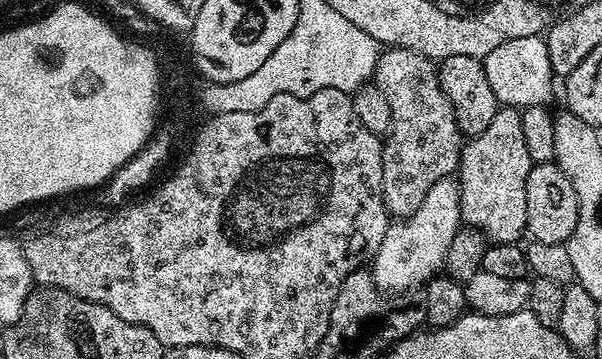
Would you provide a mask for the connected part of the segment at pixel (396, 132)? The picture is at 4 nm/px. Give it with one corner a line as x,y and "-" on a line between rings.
405,47
379,52
374,76
376,88
390,105
391,124
382,146
382,193
389,216
407,217
422,205
430,185
449,178
459,168
462,136
454,109
442,93
437,64

